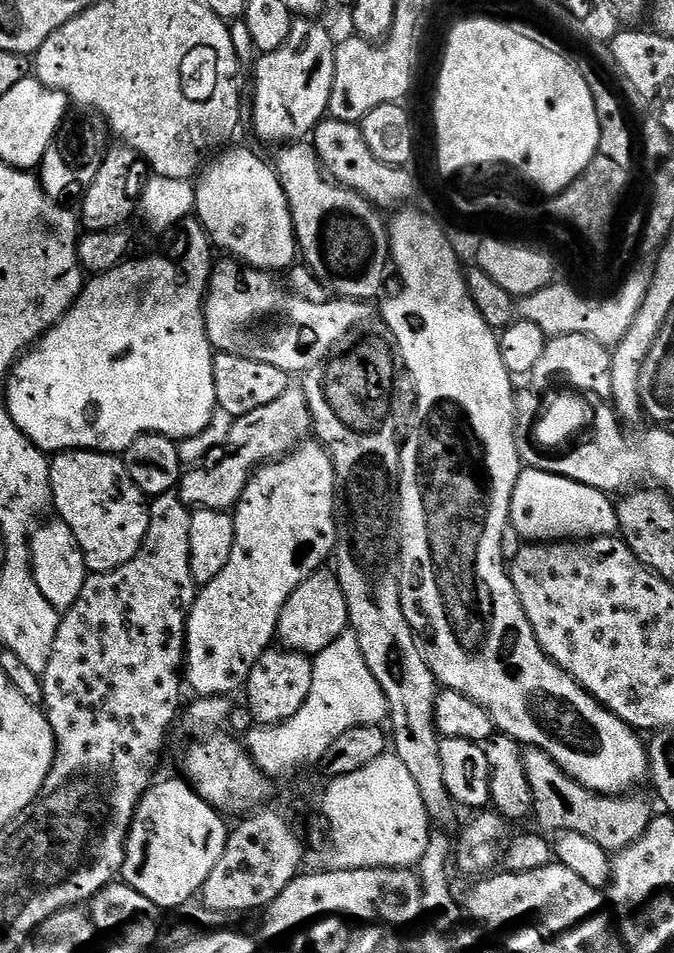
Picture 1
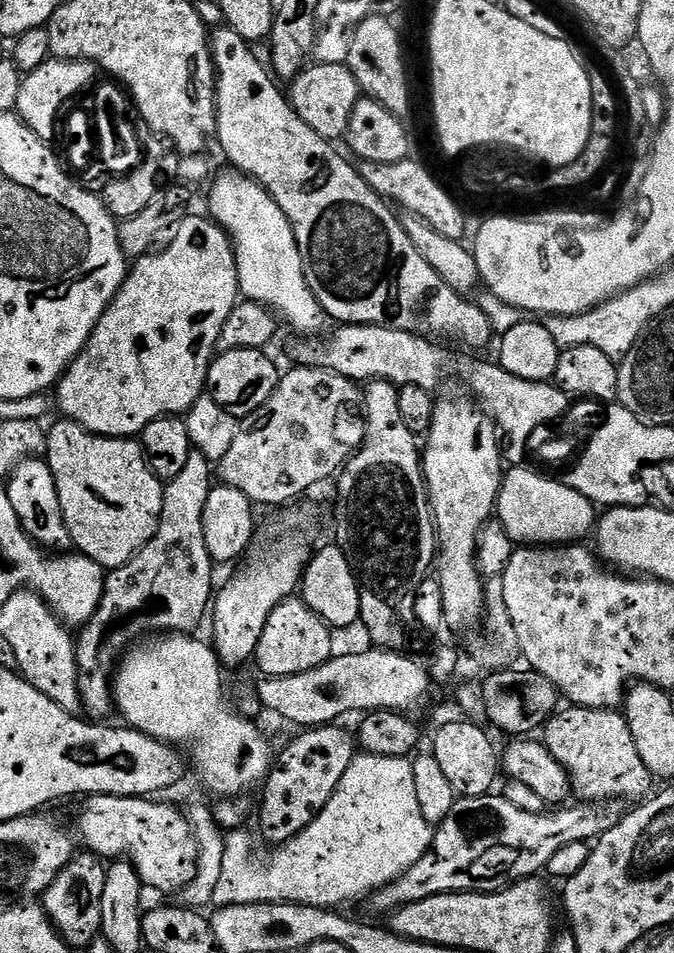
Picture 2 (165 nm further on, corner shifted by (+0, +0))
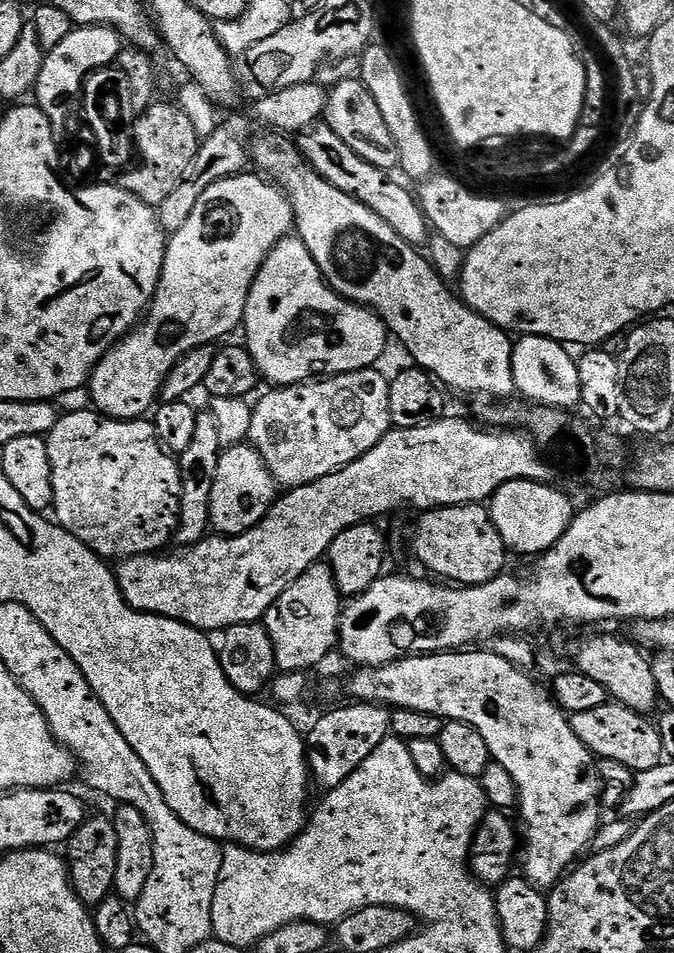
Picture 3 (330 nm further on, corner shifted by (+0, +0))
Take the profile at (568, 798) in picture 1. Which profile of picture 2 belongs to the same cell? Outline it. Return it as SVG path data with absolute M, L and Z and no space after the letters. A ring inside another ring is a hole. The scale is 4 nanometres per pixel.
M568 706L565 712L557 711L544 724L542 742L568 772L577 801L640 802L653 791L654 778L638 755L634 734L630 734L628 717L623 711Z

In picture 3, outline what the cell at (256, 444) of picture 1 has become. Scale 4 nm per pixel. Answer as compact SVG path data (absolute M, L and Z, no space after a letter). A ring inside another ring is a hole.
M375 367L347 372L341 376L316 378L302 384L273 387L260 401L255 401L248 440L258 450L266 470L276 479L281 489L291 490L306 486L318 478L326 478L350 462L362 458L393 427L390 418L389 377L376 372Z

